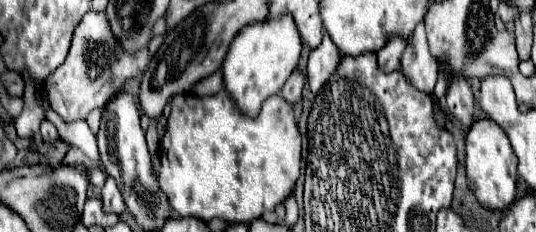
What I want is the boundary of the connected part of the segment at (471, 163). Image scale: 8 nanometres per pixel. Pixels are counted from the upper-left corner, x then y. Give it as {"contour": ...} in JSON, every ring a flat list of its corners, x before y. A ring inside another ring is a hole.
{"contour":[[490,119,476,121,466,135,466,181,476,201,490,211,504,211,516,199,516,155,506,133]]}

